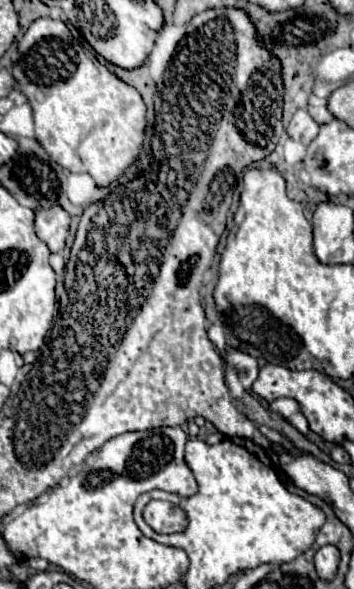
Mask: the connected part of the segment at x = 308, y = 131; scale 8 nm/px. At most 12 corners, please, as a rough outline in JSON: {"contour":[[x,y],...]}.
{"contour":[[298,110],[288,126],[296,142],[308,146],[318,136],[318,124]]}

